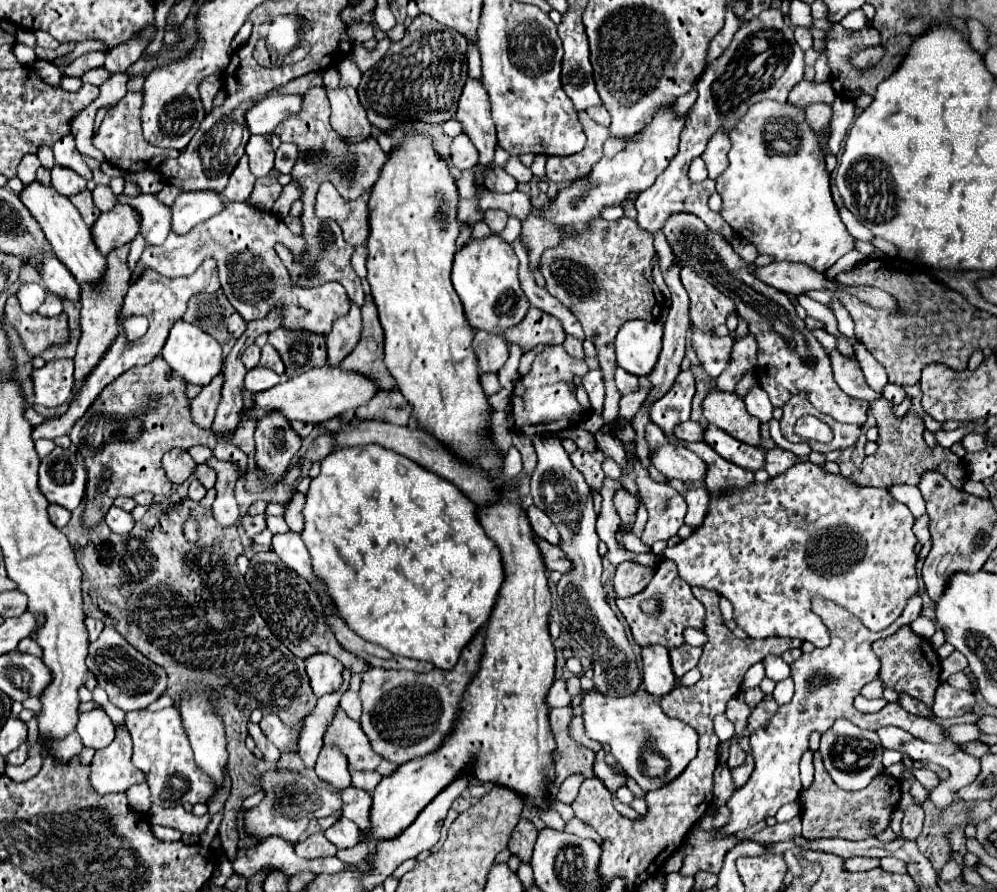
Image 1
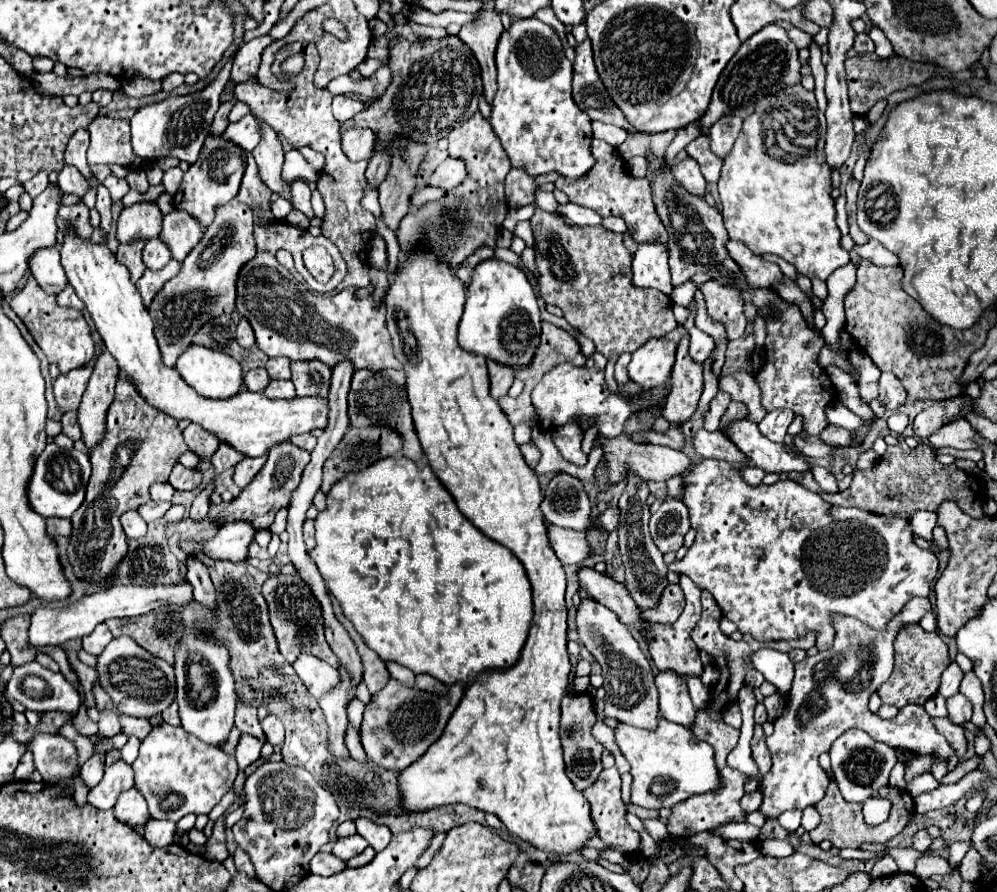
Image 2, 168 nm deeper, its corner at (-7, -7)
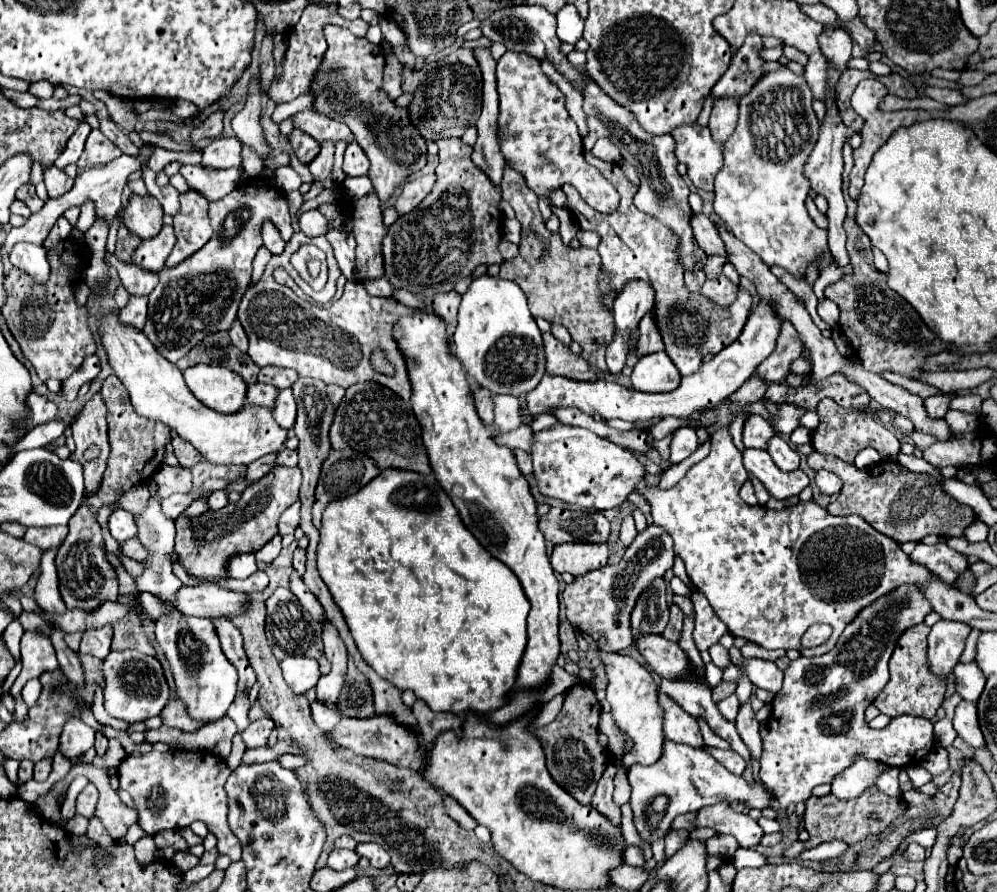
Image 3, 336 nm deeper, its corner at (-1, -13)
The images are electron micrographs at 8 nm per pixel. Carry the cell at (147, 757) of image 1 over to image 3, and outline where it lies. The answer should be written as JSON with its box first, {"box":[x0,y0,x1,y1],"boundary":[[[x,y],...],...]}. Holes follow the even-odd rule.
{"box":[119,750,241,862],"boundary":[[[169,750],[169,752],[147,752],[139,756],[127,756],[119,770],[119,788],[129,792],[139,808],[141,828],[147,834],[157,834],[163,830],[183,830],[191,822],[201,820],[207,824],[209,832],[217,839],[216,848],[221,854],[231,856],[235,862],[241,858],[241,844],[227,824],[225,806],[225,782],[231,774],[229,766],[221,762],[223,758],[211,752],[191,752],[191,750]]]}

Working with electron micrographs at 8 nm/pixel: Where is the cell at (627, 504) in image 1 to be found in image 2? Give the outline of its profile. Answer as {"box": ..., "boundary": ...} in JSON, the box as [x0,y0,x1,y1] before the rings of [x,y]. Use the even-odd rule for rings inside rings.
{"box":[599,506,621,532],"boundary":[[[615,506],[615,508],[605,510],[605,512],[599,516],[599,522],[603,524],[603,528],[605,528],[607,532],[611,532],[611,530],[617,528],[617,524],[619,524],[619,516],[621,516],[621,512],[619,512],[619,508]]]}

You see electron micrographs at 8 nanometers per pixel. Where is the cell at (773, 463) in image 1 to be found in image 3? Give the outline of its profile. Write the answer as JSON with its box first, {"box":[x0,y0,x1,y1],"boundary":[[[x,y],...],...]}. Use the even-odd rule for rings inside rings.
{"box":[807,452,975,542],"boundary":[[[813,452],[807,456],[807,464],[813,470],[829,470],[835,472],[843,486],[835,502],[829,504],[829,512],[835,516],[857,514],[867,524],[871,524],[881,534],[893,538],[895,542],[919,542],[927,534],[937,536],[963,536],[963,530],[975,520],[973,508],[959,504],[951,496],[947,496],[939,482],[927,474],[913,474],[901,468],[897,462],[879,462],[869,470],[859,470],[853,464],[841,462],[837,456],[825,456]]]}

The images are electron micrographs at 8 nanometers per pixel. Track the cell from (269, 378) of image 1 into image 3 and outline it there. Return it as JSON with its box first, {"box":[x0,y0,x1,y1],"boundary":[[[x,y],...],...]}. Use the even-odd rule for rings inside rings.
{"box":[273,390,297,430],"boundary":[[[279,390],[279,394],[277,394],[277,406],[273,408],[275,422],[281,428],[291,430],[293,424],[295,424],[295,410],[297,410],[297,406],[295,406],[291,390]]]}

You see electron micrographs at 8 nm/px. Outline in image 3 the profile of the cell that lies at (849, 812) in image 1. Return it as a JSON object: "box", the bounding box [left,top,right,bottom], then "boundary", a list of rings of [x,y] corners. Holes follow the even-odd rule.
{"box":[783,786,905,858],"boundary":[[[875,786],[867,788],[859,798],[853,798],[853,800],[839,800],[839,798],[833,798],[833,794],[827,794],[823,798],[811,796],[807,800],[807,808],[805,808],[805,830],[809,832],[809,842],[807,844],[791,844],[789,848],[783,850],[783,854],[785,854],[785,858],[797,858],[799,852],[815,848],[821,842],[841,840],[847,844],[857,844],[867,838],[875,838],[877,834],[887,830],[895,818],[899,818],[899,810],[901,810],[901,814],[905,810],[903,798],[885,796]]]}

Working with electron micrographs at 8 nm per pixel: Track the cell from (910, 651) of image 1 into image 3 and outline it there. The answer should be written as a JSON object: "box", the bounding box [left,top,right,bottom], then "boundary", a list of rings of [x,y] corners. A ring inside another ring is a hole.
{"box":[873,622,945,718],"boundary":[[[921,622],[919,626],[909,628],[899,638],[897,648],[889,662],[891,680],[887,682],[883,692],[873,702],[881,714],[887,714],[889,718],[897,718],[901,714],[933,718],[937,708],[941,706],[941,702],[945,698],[945,680],[931,674],[927,668],[927,634],[929,634],[929,630],[931,628],[925,622]]]}

